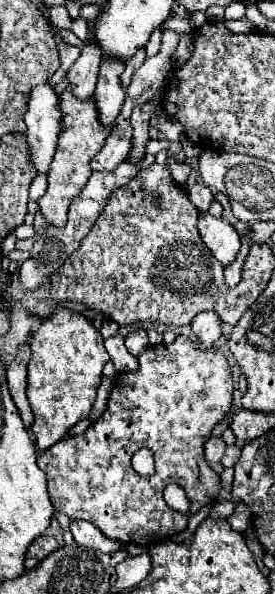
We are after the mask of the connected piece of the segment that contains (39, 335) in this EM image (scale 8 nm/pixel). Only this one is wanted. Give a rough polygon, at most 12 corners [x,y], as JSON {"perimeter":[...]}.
{"perimeter":[[54,311],[30,335],[32,433],[46,451],[96,399],[100,331]]}

